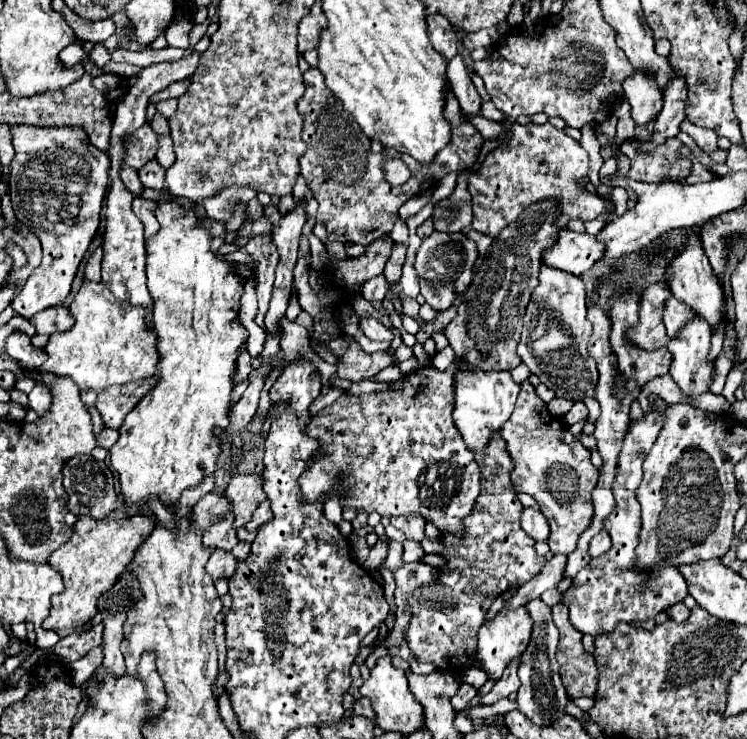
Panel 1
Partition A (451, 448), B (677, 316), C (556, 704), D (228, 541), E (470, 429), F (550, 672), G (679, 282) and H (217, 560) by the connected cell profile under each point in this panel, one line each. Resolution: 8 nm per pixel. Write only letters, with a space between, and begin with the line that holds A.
A
B
C F
D
E
G
H

